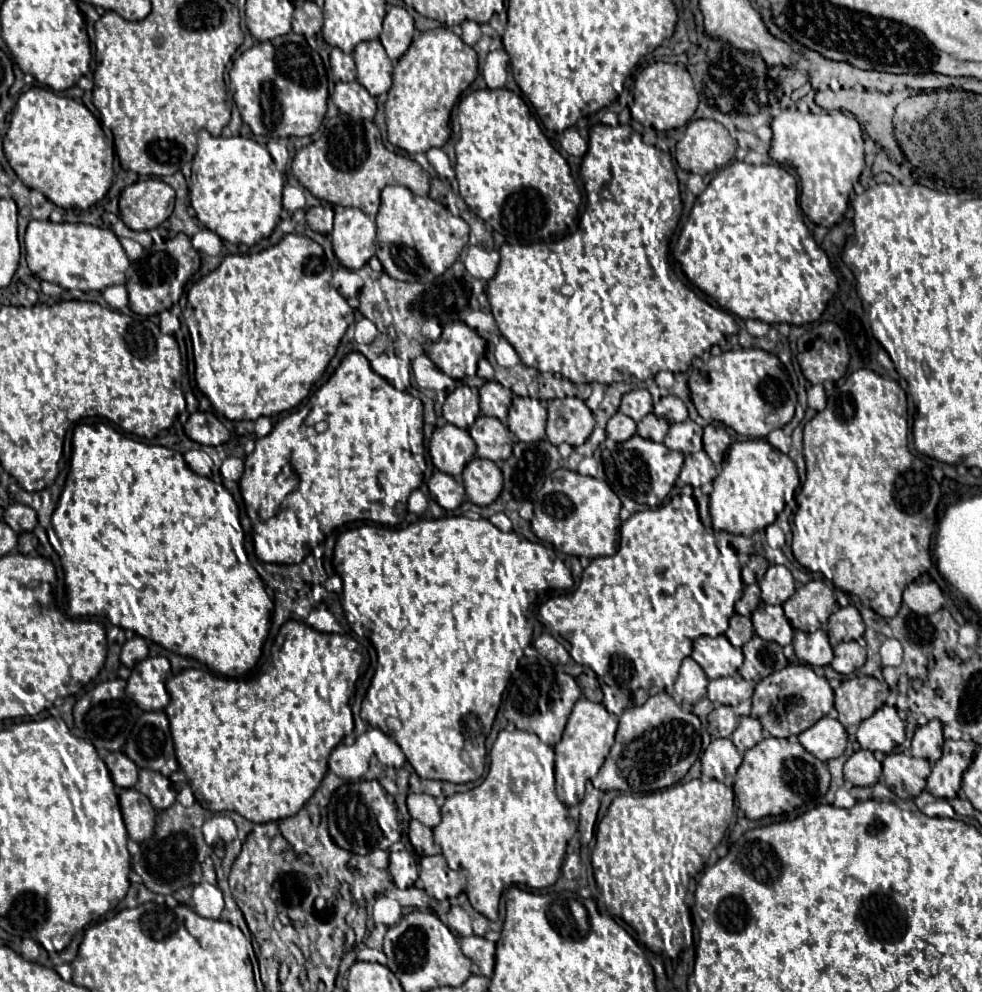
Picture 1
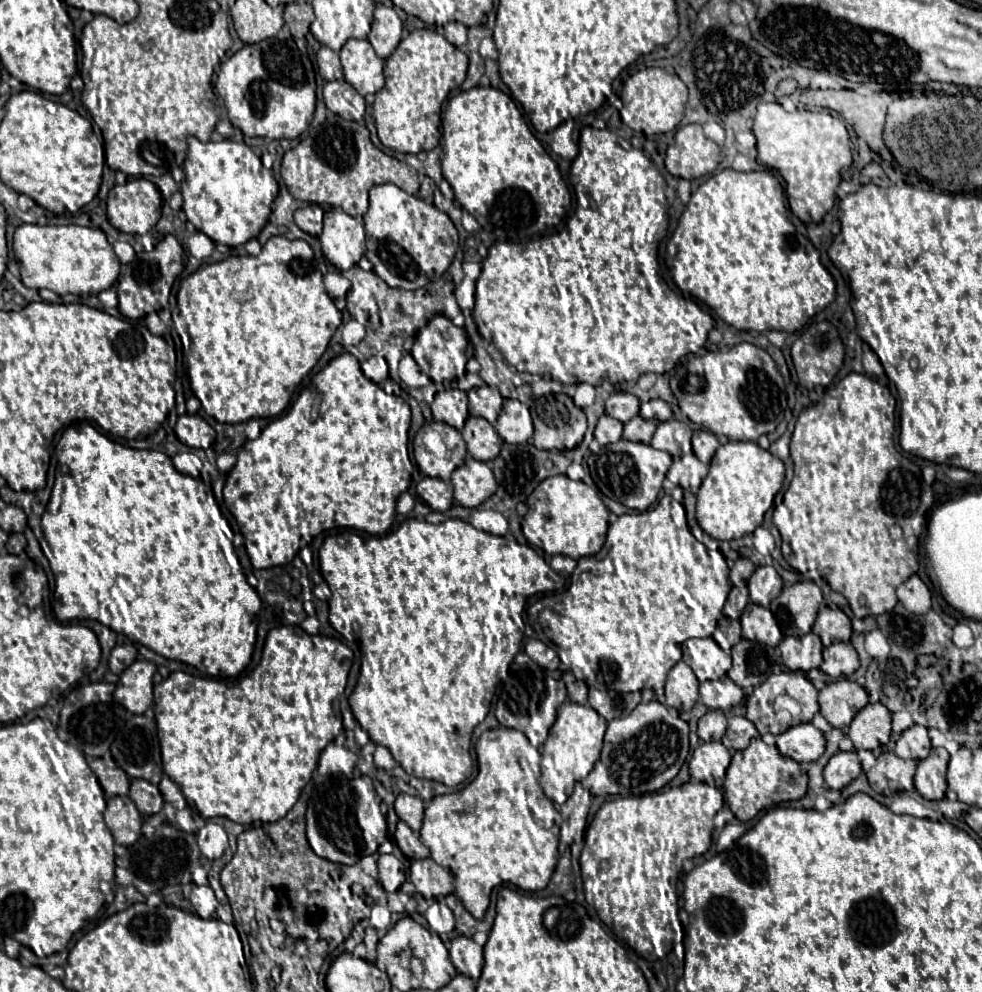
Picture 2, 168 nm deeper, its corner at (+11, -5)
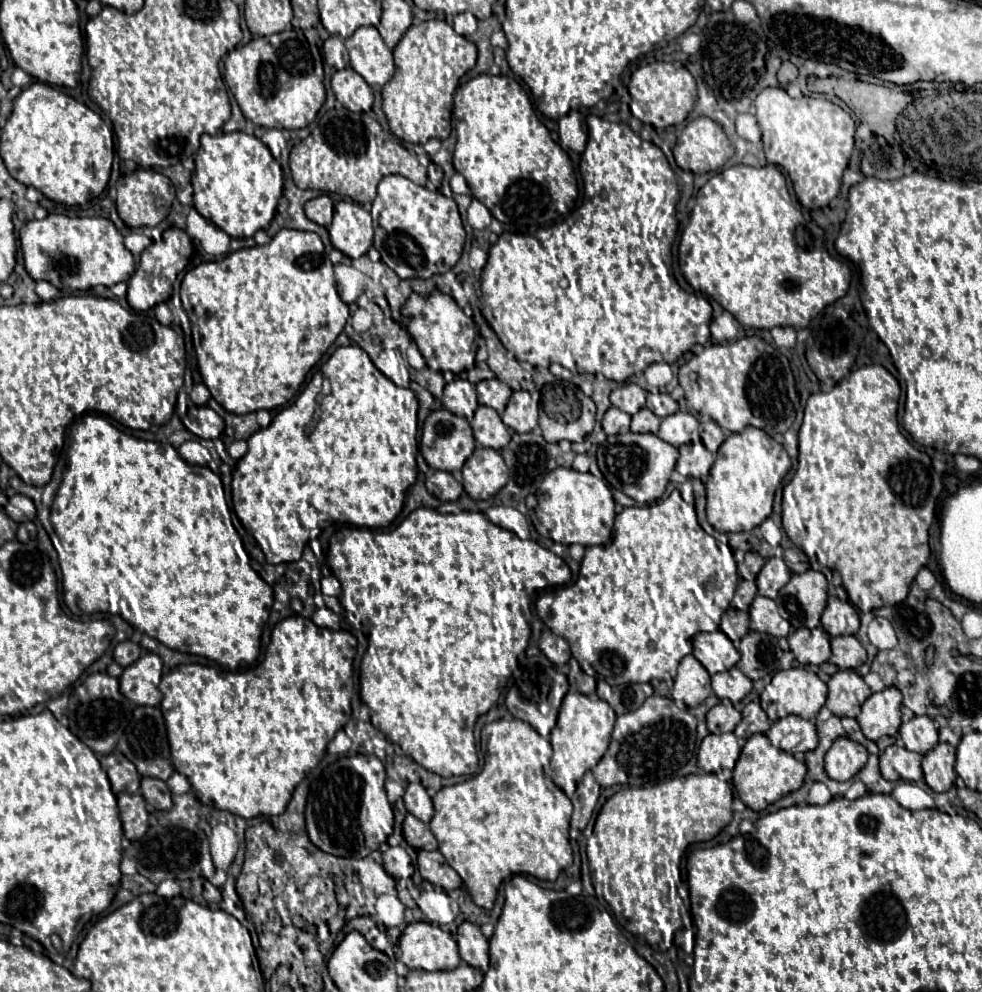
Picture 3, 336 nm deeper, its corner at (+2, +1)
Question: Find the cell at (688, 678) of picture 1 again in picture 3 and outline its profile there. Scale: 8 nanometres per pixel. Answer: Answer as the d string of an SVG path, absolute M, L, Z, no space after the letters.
M686 655L680 661L678 675L674 679L672 699L684 701L686 707L696 707L706 697L710 697L710 693L712 693L712 687L710 687L708 671L704 669L704 665L696 657Z

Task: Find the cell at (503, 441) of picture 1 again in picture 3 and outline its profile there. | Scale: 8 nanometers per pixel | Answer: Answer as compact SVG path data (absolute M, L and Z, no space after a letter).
M480 405L476 409L470 425L474 429L476 443L482 447L490 447L490 449L500 451L502 447L508 445L508 441L512 437L512 431L502 423L500 415L492 407Z

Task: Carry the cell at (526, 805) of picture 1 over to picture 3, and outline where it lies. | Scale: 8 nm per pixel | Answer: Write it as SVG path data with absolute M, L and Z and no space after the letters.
M498 719L486 723L479 743L486 754L482 771L464 783L442 787L432 797L434 817L430 819L430 829L440 843L440 853L458 871L472 901L482 909L492 909L498 885L508 875L526 873L536 879L556 881L560 871L572 865L572 847L568 843L572 803L566 793L544 773L538 757L540 739L542 737L536 729L520 719Z

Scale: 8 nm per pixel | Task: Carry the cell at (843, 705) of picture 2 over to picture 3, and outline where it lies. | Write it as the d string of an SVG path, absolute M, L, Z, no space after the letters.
M852 669L836 671L828 681L826 707L838 717L856 717L870 693L870 687Z

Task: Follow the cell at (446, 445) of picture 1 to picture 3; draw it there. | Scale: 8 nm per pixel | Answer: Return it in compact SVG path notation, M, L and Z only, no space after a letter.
M436 409L426 417L420 437L420 453L424 455L426 463L432 469L450 471L450 473L458 471L462 469L464 461L472 455L472 451L474 451L474 435L470 423L464 417L454 415L446 409Z

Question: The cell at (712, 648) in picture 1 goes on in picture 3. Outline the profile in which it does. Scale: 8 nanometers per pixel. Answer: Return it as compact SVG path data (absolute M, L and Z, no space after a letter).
M720 629L712 633L698 633L692 639L692 647L692 655L706 667L710 675L728 671L740 659L736 647L732 645L732 641L728 641L728 637L724 637L724 633L720 633Z

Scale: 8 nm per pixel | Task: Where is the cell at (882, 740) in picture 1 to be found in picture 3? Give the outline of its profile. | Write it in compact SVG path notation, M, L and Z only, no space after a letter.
M896 687L872 693L864 701L862 713L856 717L864 737L870 741L878 741L884 735L894 737L900 727L900 705L902 693Z

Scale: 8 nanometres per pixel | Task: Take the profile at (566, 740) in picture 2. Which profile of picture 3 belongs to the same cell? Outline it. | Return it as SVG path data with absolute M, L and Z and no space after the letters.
M576 691L566 693L562 707L560 707L558 723L550 733L550 743L554 749L554 755L550 761L550 777L568 797L574 795L576 785L580 783L582 775L588 769L596 767L596 763L606 753L610 735L614 729L614 721L616 721L614 709L608 703L604 703L602 699L588 697L588 695L576 693Z

